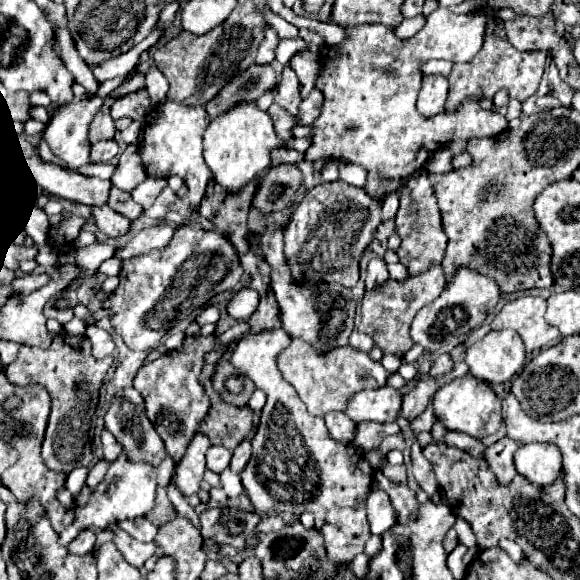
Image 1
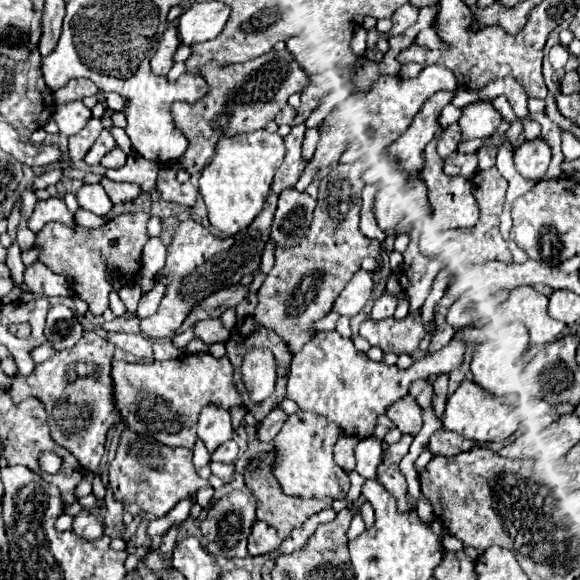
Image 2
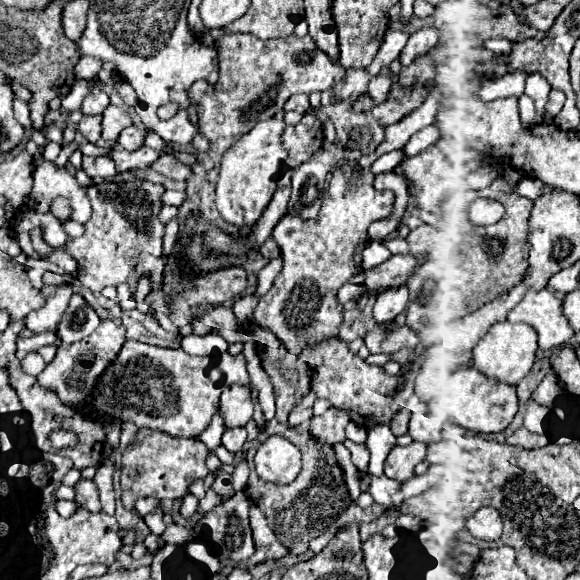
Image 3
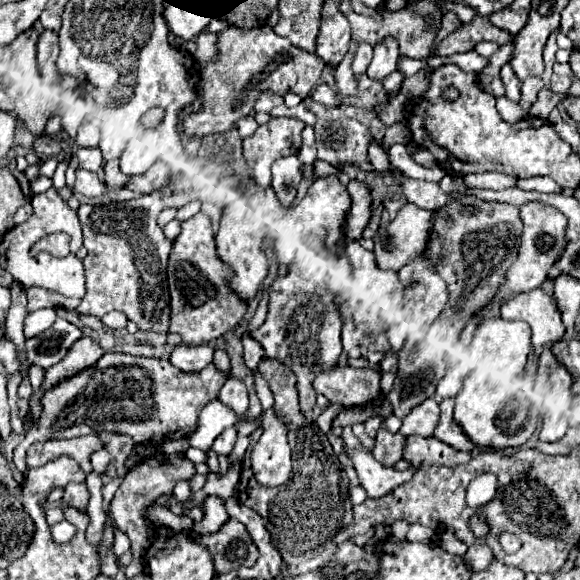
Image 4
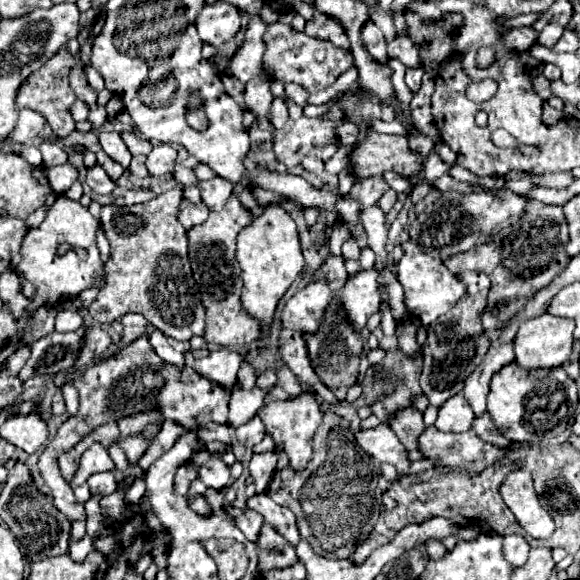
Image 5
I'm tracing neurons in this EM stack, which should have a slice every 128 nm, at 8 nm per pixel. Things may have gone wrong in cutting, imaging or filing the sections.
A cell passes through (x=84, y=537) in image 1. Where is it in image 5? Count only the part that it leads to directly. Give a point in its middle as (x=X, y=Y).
(x=102, y=484)

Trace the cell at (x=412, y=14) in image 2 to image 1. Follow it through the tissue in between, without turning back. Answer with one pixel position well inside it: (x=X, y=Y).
(x=412, y=7)

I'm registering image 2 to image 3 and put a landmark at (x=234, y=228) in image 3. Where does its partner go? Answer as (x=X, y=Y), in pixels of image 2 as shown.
(x=228, y=243)

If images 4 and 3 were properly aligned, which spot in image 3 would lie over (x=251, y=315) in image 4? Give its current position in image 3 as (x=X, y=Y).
(x=248, y=302)

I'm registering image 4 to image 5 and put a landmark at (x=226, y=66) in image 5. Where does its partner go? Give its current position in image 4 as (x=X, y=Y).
(x=193, y=62)

